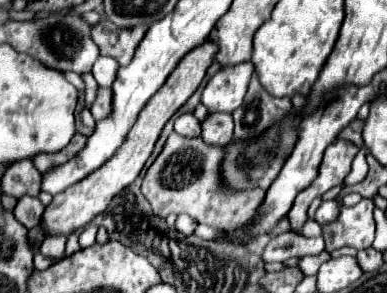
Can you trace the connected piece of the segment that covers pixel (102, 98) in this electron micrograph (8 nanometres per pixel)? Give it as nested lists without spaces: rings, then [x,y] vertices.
[[[101,88],[99,92],[97,92],[97,98],[95,98],[95,104],[93,104],[93,108],[91,108],[91,114],[93,114],[93,118],[99,122],[99,120],[103,120],[103,118],[107,118],[109,114],[111,114],[111,88]]]

